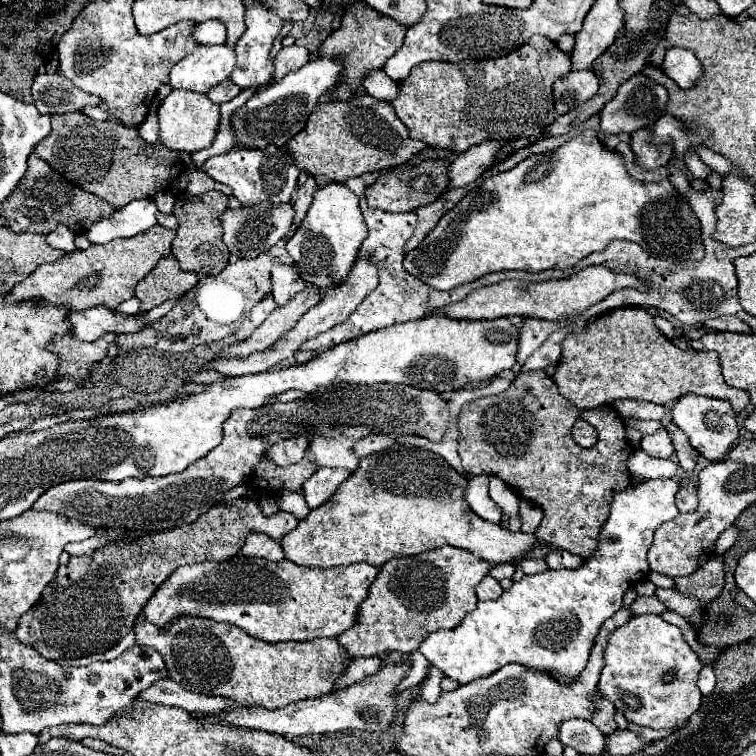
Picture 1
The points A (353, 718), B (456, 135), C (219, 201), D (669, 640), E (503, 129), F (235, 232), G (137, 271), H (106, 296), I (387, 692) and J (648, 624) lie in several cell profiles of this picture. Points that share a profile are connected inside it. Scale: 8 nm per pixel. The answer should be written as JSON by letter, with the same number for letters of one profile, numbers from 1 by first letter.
{"A":1,"B":2,"C":3,"D":4,"E":2,"F":5,"G":6,"H":6,"I":1,"J":4}

